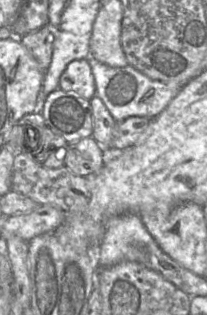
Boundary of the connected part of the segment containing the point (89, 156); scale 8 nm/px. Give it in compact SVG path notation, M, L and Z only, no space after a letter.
M92 136L69 143L65 166L77 176L90 177L103 166L105 150Z

